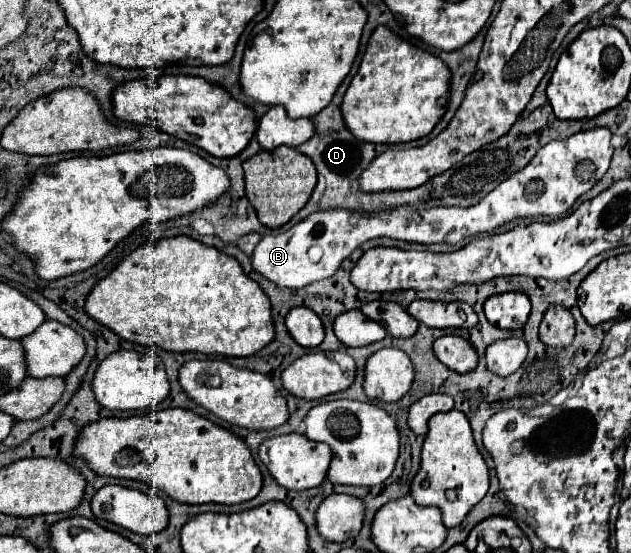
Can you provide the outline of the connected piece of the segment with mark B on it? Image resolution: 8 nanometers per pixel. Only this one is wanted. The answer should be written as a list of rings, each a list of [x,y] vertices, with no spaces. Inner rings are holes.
[[[596,127],[576,133],[564,141],[550,141],[522,171],[502,181],[478,205],[472,207],[434,207],[426,211],[398,207],[372,217],[344,209],[312,213],[308,219],[296,223],[292,229],[280,235],[264,235],[252,253],[252,267],[280,287],[300,289],[334,275],[340,263],[368,239],[392,237],[422,245],[456,245],[464,237],[492,233],[514,219],[564,215],[574,201],[590,191],[608,171],[614,151],[610,137],[612,133],[606,127]]]

